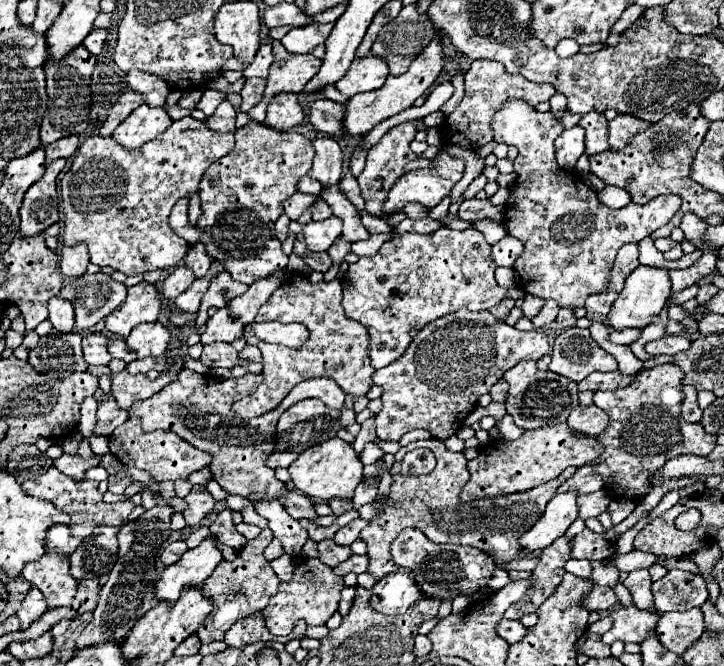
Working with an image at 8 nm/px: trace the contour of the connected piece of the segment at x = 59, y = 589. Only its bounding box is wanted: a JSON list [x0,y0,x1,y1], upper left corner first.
[22,553,78,607]

